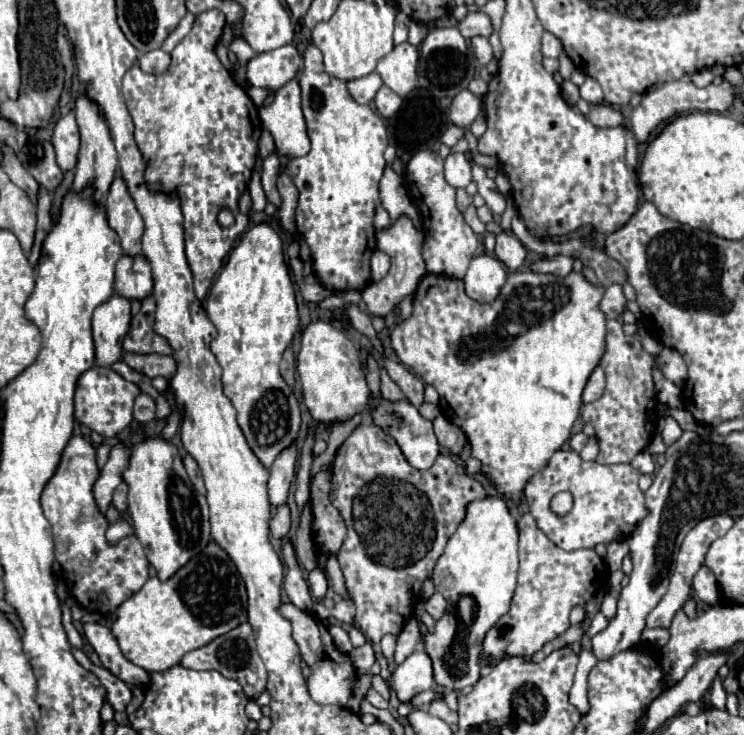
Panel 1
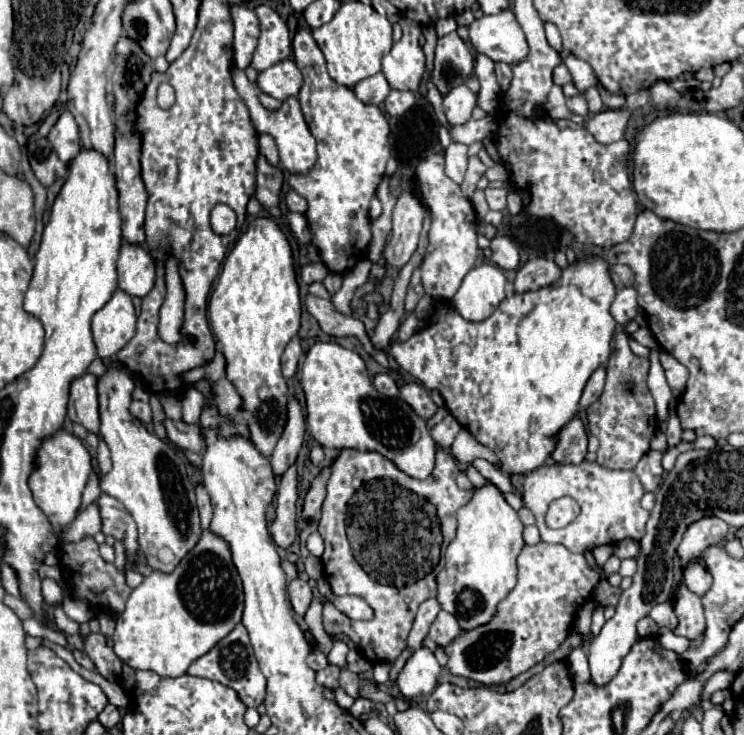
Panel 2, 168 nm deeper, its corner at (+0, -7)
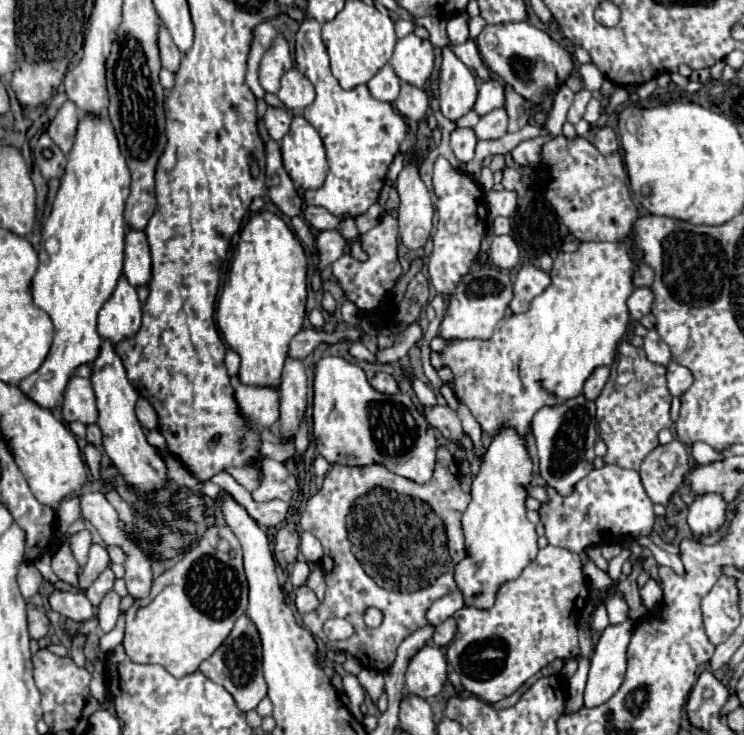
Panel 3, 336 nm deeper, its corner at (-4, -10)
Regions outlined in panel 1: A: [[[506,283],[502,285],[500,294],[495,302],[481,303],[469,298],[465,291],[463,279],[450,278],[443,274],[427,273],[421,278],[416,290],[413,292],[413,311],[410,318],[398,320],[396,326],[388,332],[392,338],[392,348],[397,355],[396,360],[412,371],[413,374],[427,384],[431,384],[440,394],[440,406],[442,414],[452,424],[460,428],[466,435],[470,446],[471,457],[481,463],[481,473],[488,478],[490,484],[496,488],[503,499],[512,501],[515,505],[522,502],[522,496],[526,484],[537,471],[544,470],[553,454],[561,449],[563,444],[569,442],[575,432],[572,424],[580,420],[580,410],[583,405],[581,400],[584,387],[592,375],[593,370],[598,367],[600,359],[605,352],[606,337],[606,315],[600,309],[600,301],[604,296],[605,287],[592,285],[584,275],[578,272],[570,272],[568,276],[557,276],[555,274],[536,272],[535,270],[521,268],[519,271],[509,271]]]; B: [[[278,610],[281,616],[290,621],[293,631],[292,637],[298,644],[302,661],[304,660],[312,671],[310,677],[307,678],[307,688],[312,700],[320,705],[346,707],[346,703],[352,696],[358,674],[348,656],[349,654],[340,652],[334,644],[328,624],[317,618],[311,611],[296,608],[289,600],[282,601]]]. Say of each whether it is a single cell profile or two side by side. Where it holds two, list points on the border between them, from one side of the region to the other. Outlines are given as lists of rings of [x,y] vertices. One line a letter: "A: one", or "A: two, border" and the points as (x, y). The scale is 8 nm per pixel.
A: one
B: one

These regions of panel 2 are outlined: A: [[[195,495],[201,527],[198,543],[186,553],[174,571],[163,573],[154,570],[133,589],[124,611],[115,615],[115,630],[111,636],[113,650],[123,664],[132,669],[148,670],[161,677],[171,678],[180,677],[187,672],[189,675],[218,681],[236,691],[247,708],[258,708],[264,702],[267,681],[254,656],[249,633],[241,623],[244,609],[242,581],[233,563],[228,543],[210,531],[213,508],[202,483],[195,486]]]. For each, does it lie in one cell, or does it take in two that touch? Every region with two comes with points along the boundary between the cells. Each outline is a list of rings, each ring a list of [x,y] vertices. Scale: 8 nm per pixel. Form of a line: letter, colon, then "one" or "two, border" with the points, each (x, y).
A: two, border (240, 623), (238, 622), (204, 654), (197, 658), (187, 671)

